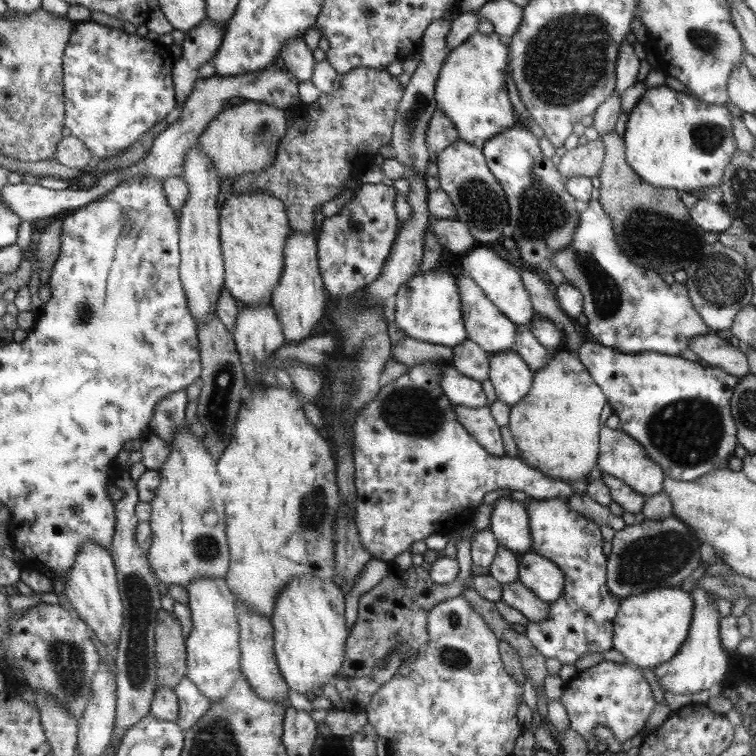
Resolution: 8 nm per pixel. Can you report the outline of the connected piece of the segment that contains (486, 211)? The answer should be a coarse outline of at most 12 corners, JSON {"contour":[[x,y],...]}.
{"contour":[[479,147],[434,162],[439,189],[477,245],[506,234],[509,203]]}

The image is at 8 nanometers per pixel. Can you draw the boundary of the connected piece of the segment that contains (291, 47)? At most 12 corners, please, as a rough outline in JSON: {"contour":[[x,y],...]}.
{"contour":[[291,38],[280,57],[297,82],[311,79],[315,60],[302,38]]}

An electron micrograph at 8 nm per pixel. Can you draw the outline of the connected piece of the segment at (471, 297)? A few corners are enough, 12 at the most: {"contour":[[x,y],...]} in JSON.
{"contour":[[455,271],[466,340],[487,354],[513,349],[517,325]]}

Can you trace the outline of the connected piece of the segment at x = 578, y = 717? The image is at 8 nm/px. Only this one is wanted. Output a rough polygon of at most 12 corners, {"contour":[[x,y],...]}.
{"contour":[[604,660],[558,701],[590,752],[638,740],[656,704],[639,667]]}

